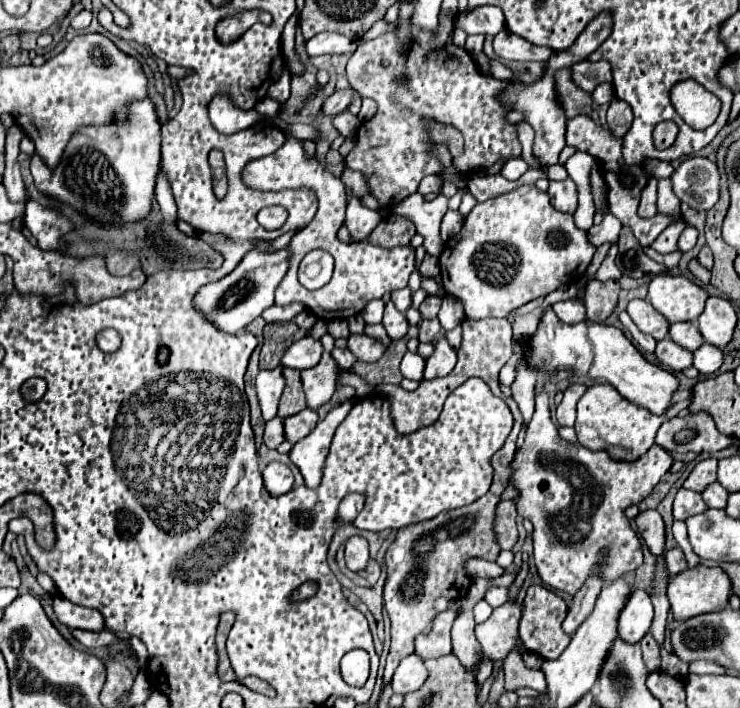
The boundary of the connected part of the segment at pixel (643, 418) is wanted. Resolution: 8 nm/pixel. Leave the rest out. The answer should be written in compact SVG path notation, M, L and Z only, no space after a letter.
M595 383L579 399L574 428L578 442L584 447L592 451L607 451L615 461L635 461L655 443L661 423L677 413L679 411L673 405L667 415L653 415L645 407L621 397L609 383Z

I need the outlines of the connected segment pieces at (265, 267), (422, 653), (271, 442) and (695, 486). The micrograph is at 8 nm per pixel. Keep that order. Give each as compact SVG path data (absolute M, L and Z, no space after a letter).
M249 251L243 261L221 281L201 287L195 297L195 307L205 313L213 323L225 333L243 331L255 317L259 317L267 307L275 303L275 289L279 287L285 271L289 269L289 251Z
M449 601L449 609L439 613L437 619L433 621L433 629L427 635L419 635L415 639L415 653L421 659L431 659L431 657L441 657L451 653L451 625L455 621L455 609L457 603Z
M275 417L273 421L267 421L265 427L265 445L269 449L277 449L285 441L285 431L283 431L283 419Z
M705 459L695 465L695 469L691 471L691 475L683 483L683 487L701 493L701 491L705 491L707 485L711 485L715 481L717 481L717 459Z

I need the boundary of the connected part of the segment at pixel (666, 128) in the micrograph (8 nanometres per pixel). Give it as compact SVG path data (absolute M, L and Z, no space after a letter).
M663 121L655 127L653 131L654 145L662 150L670 147L678 134L678 126L673 121Z

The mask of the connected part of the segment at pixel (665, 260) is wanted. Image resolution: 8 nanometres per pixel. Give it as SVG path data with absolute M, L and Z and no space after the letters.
M645 247L643 249L653 261L657 261L657 263L661 263L661 265L665 265L667 269L671 269L671 267L677 267L679 265L679 259L681 259L681 253L679 251L675 251L675 253L669 253L669 255L661 255L661 253L657 253L657 251L653 251L651 247Z

